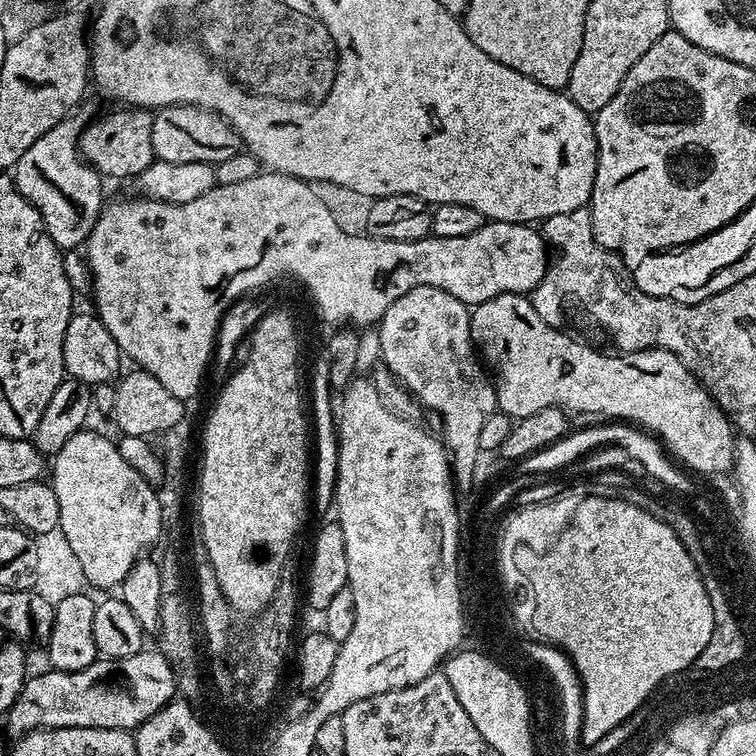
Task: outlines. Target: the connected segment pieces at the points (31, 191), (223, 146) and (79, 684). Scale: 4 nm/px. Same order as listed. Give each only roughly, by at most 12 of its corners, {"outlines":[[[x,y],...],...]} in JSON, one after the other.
{"outlines":[[[60,120],[14,169],[57,248],[87,241],[105,203],[80,154],[85,121]],[[171,104],[152,117],[162,162],[213,166],[242,148],[218,113]],[[158,650],[29,675],[9,734],[139,728],[178,696]]]}

